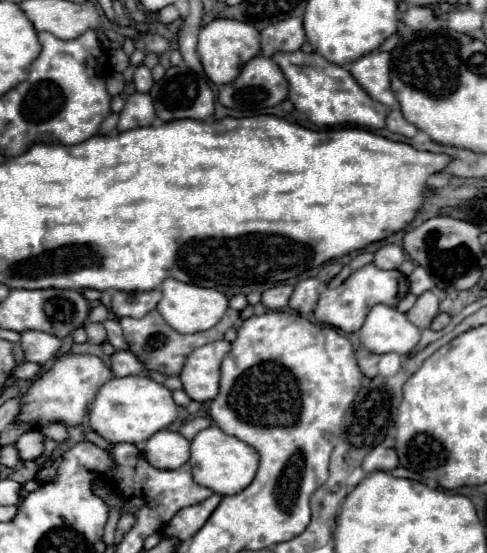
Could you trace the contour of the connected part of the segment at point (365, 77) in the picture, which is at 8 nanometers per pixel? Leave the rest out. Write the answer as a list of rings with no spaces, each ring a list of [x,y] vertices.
[[[370,52],[350,64],[352,76],[358,84],[380,104],[394,106],[398,104],[394,92],[390,90],[390,54],[388,52]]]

